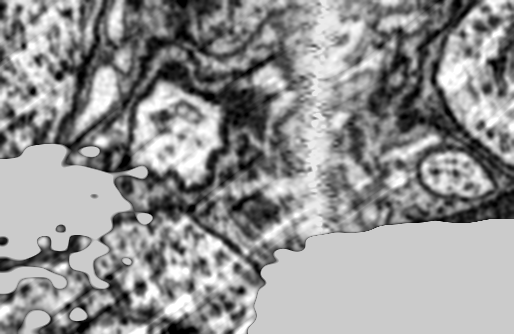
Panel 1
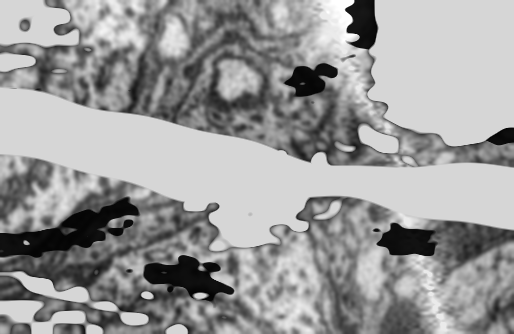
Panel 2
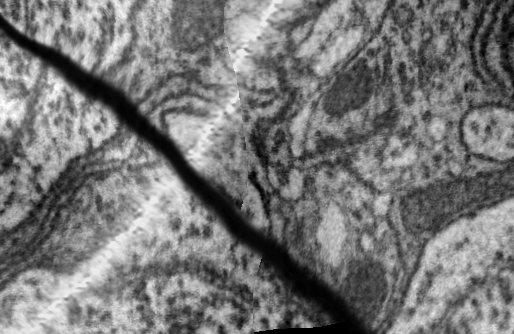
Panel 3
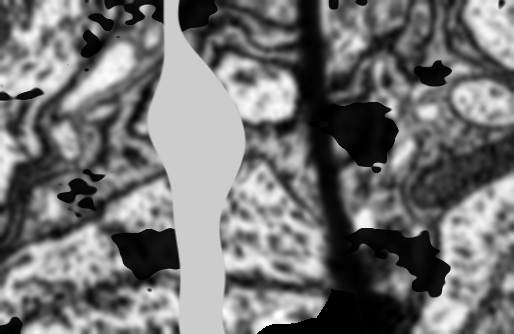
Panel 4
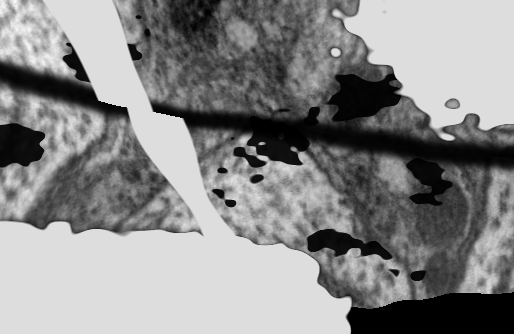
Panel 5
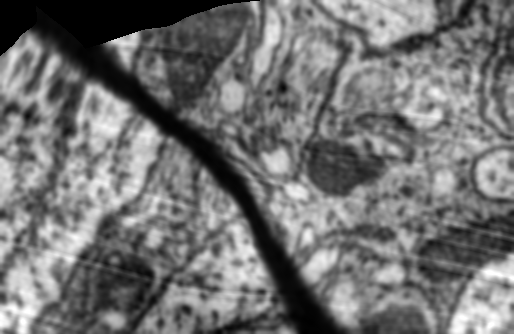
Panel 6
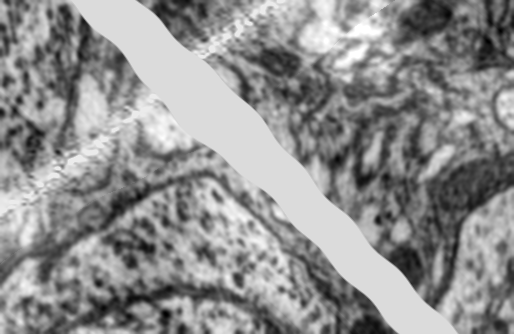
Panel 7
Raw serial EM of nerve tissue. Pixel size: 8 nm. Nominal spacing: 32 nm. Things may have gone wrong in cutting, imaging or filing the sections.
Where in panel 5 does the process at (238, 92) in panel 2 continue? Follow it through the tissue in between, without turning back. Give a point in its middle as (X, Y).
(221, 102)

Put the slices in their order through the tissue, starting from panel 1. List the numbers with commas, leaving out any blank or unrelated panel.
1, 4, 7, 2, 3, 5, 6

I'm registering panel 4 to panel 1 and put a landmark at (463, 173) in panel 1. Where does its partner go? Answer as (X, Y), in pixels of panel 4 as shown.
(491, 100)

